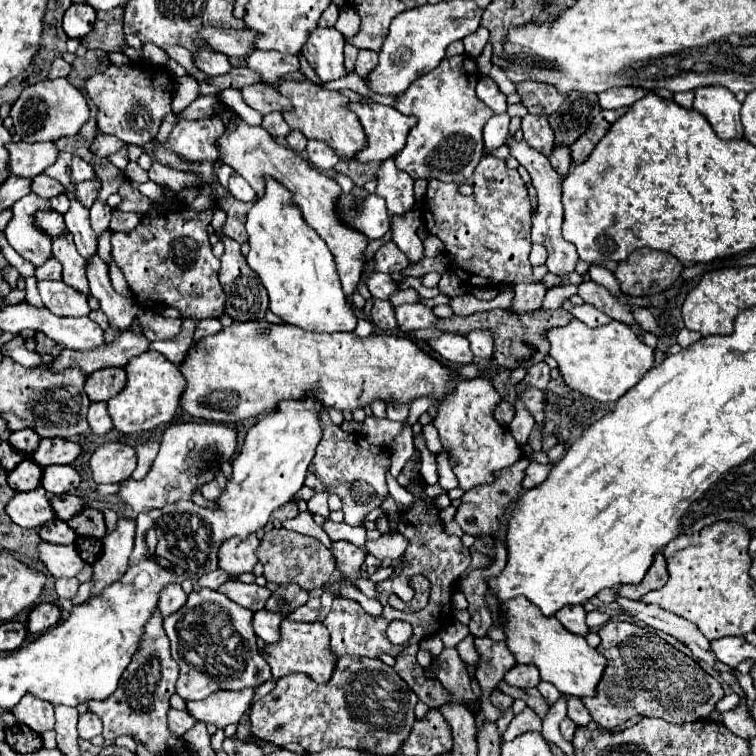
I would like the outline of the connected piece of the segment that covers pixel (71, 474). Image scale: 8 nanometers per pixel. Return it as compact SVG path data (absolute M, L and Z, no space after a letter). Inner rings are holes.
M46 466L42 472L42 488L50 494L74 492L80 482L82 476L74 466Z

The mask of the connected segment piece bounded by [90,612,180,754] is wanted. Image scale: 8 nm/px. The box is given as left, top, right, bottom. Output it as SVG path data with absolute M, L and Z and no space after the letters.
M156 612L154 618L146 624L144 630L144 642L134 654L130 666L126 668L126 674L122 674L118 690L102 702L90 702L90 712L98 714L104 722L102 736L106 740L116 740L118 736L134 736L150 750L152 754L168 754L178 746L180 738L170 734L166 712L170 710L170 696L176 692L176 680L178 680L178 664L170 656L170 642L162 628L162 618Z

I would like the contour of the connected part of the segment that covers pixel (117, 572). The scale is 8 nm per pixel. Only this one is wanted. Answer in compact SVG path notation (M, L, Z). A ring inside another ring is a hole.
M120 518L116 530L108 532L104 536L104 554L94 564L94 580L96 586L90 596L100 594L100 590L118 578L128 568L128 558L134 548L134 532L136 532L136 520L132 518Z

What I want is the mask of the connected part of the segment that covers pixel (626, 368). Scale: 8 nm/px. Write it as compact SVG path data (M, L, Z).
M572 320L568 326L548 330L546 336L550 340L550 356L558 362L566 384L600 402L618 402L654 366L654 350L624 322L588 328L580 320Z

